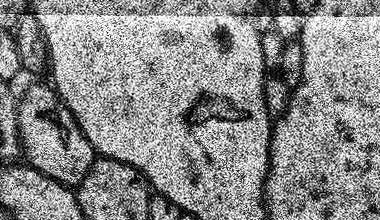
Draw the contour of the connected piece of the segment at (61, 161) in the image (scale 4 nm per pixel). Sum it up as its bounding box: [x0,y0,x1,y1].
[16,81,98,189]

